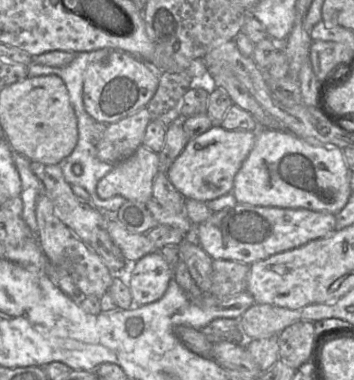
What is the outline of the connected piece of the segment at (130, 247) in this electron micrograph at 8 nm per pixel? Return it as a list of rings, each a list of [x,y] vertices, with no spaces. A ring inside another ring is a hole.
[[[106,212],[107,230],[112,241],[119,247],[128,263],[135,263],[145,255],[157,251],[146,234],[137,234],[128,231],[116,218],[114,212]]]

